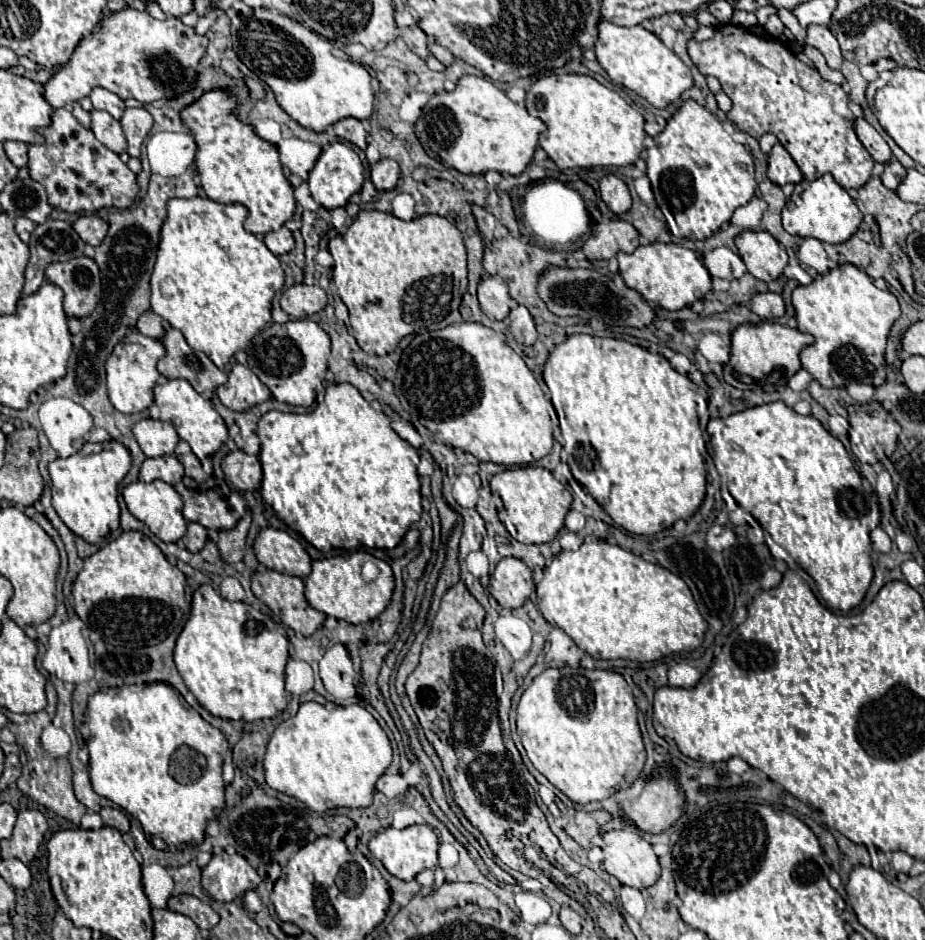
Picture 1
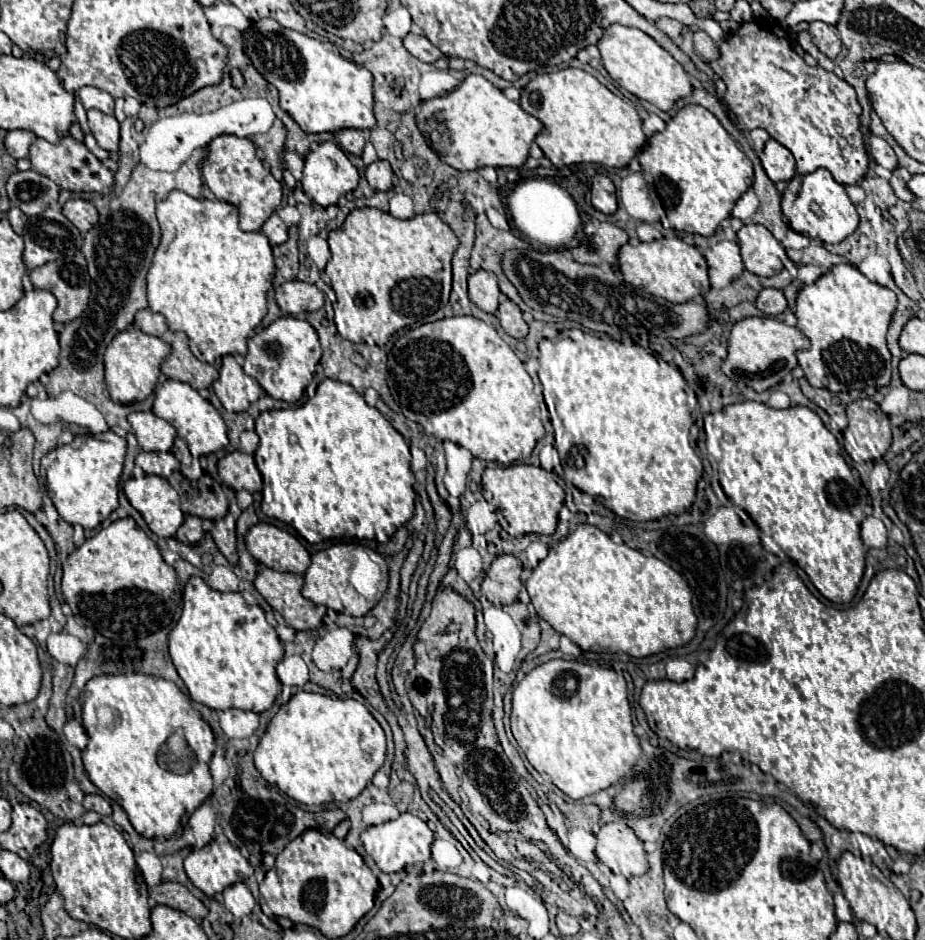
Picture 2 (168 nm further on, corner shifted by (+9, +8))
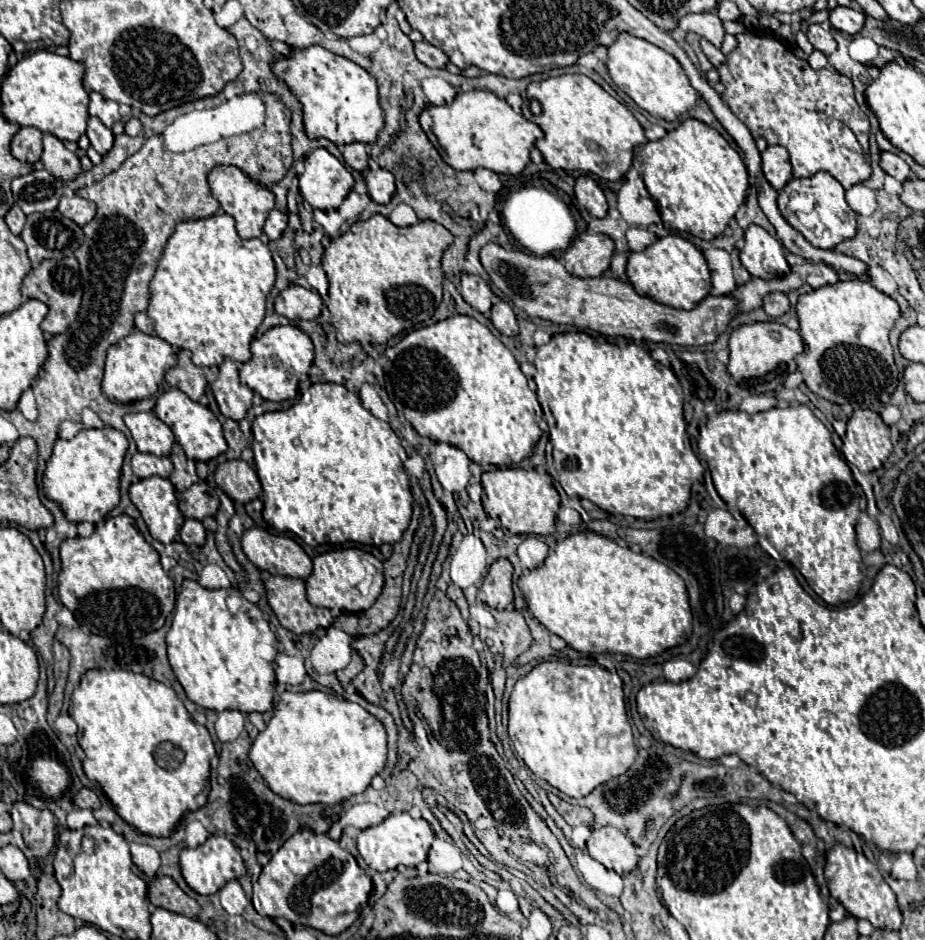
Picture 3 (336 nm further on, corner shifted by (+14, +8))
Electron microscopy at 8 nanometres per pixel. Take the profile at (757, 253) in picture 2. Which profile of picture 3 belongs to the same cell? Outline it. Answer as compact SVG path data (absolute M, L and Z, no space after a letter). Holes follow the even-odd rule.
M750 225L744 237L746 245L740 251L740 261L750 271L750 275L760 279L774 279L790 271L782 243L768 231L760 229L758 225Z

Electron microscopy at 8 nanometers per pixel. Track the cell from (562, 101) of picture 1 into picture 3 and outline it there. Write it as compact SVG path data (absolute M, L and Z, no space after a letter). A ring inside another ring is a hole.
M560 75L530 83L522 115L544 131L536 149L552 169L586 171L604 181L622 179L632 165L634 147L648 141L636 117L586 75Z

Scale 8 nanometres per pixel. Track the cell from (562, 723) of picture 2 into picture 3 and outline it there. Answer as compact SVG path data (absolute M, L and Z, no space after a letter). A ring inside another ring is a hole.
M564 659L542 661L526 677L518 679L510 695L508 733L514 753L542 781L560 789L568 797L586 797L598 785L624 775L636 759L632 727L628 723L622 679L598 665L580 666Z

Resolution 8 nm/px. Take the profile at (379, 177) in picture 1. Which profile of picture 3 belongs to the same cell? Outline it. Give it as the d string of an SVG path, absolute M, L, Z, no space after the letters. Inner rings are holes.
M376 169L376 171L366 171L364 175L366 179L366 187L368 187L368 195L372 201L376 203L390 203L394 191L396 191L396 185L394 185L394 175L388 171L388 169Z

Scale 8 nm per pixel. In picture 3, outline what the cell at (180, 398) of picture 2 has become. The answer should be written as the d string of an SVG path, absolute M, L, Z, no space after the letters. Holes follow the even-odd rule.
M170 389L162 397L158 397L154 413L160 417L160 421L164 421L172 429L184 453L194 461L210 461L228 449L224 435L222 435L222 425L216 419L216 415L208 407L202 407L200 403L192 401L180 389Z

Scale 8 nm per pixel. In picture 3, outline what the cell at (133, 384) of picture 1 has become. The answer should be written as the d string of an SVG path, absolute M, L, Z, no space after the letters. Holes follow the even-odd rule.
M134 331L108 349L102 389L110 401L118 401L118 403L132 403L152 397L158 385L164 381L166 371L174 367L176 361L178 361L178 353L164 339L156 335L146 335L142 331Z

